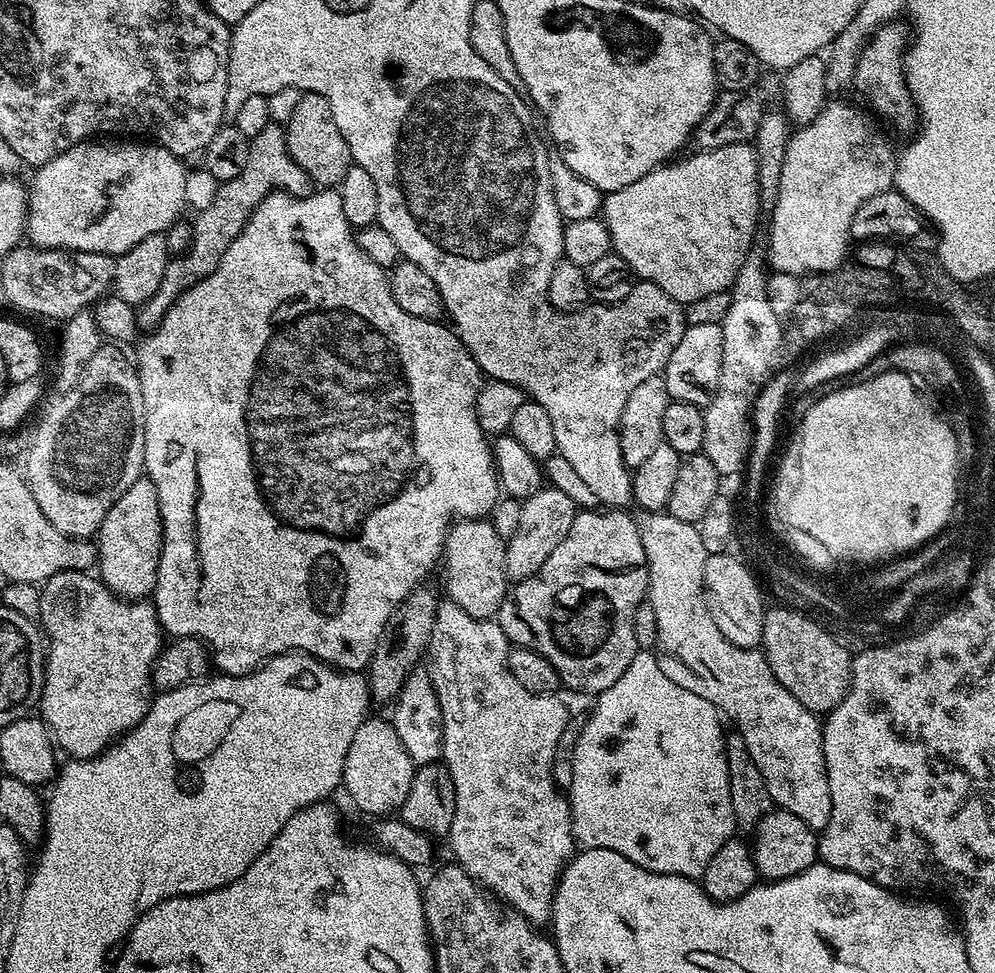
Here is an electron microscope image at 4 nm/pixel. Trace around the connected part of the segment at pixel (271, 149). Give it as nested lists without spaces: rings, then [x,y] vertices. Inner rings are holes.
[[[279,123],[268,124],[262,134],[249,139],[248,145],[250,158],[246,158],[246,170],[242,170],[238,178],[223,181],[209,208],[195,213],[196,220],[191,221],[192,241],[188,243],[188,248],[183,254],[169,259],[158,290],[154,290],[145,304],[139,305],[136,320],[141,329],[151,330],[160,325],[170,306],[174,306],[174,302],[184,291],[214,274],[222,254],[226,254],[230,242],[238,238],[242,226],[246,226],[250,214],[258,206],[258,202],[262,202],[262,198],[275,191],[288,192],[291,196],[309,196],[314,191],[313,182],[306,170],[302,170],[302,166],[298,166],[298,162],[290,158],[284,130]]]

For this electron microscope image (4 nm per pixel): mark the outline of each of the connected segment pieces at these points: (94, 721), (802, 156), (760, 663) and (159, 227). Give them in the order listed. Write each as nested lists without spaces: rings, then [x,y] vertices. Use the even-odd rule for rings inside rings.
[[[59,572],[54,574],[49,580],[44,581],[40,592],[40,620],[39,627],[46,637],[46,663],[44,665],[44,688],[40,692],[40,703],[38,705],[39,719],[44,725],[61,753],[65,752],[65,757],[74,760],[92,760],[100,753],[108,751],[115,745],[121,736],[125,736],[144,721],[144,716],[148,713],[148,708],[154,699],[154,689],[152,687],[152,669],[156,667],[156,659],[159,658],[162,649],[166,644],[166,633],[160,626],[160,620],[156,617],[156,609],[151,603],[144,600],[126,600],[122,596],[116,595],[104,584],[104,581],[88,572]]]
[[[834,98],[825,103],[809,124],[799,125],[789,135],[784,146],[780,189],[774,210],[770,213],[769,220],[772,221],[768,224],[766,260],[772,272],[785,272],[801,278],[809,274],[827,274],[832,264],[839,260],[840,253],[850,249],[850,222],[854,222],[858,206],[862,206],[866,198],[874,198],[874,194],[887,192],[893,187],[898,156],[895,151],[892,153],[891,142],[863,107],[855,108],[840,99],[844,98]]]
[[[664,510],[641,511],[639,515],[635,517],[638,538],[642,538],[648,563],[646,600],[658,617],[656,643],[661,653],[673,656],[688,671],[685,676],[673,671],[672,680],[706,698],[736,723],[735,731],[746,742],[762,778],[766,778],[766,790],[770,790],[777,809],[798,814],[813,830],[827,828],[832,821],[832,803],[824,761],[824,729],[817,713],[806,710],[774,678],[763,651],[734,646],[718,630],[704,597],[704,571],[710,554],[702,546],[699,527],[678,522]]]
[[[85,142],[75,144],[73,148],[68,148],[59,156],[54,157],[50,162],[39,165],[35,169],[36,177],[30,183],[28,193],[28,222],[26,225],[26,236],[35,247],[38,248],[63,248],[65,252],[101,252],[107,256],[121,256],[126,250],[138,246],[142,238],[159,236],[167,233],[173,224],[181,219],[180,211],[185,211],[185,185],[189,173],[187,167],[184,168],[185,161],[176,156],[170,150],[166,150],[162,145],[155,142],[144,142],[148,144],[96,144],[100,142]]]

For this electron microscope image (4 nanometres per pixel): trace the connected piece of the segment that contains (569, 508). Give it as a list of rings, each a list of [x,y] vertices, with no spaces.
[[[551,486],[541,488],[538,494],[521,503],[518,530],[514,530],[514,534],[506,541],[504,550],[504,572],[509,581],[525,580],[540,569],[542,562],[546,562],[546,558],[554,554],[558,542],[566,538],[577,511],[576,503],[569,496]]]

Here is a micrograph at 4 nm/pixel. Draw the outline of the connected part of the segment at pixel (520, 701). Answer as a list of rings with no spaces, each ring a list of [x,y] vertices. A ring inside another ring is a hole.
[[[441,602],[438,606],[434,618],[432,640],[428,644],[426,656],[429,661],[432,659],[430,675],[434,694],[438,694],[438,706],[442,710],[442,734],[444,735],[442,763],[450,770],[450,778],[454,782],[454,822],[450,822],[446,840],[447,843],[452,843],[452,852],[456,855],[453,856],[455,863],[464,868],[470,878],[474,878],[477,884],[481,884],[487,891],[493,893],[496,899],[507,907],[526,917],[532,925],[544,926],[552,918],[552,899],[556,896],[556,886],[560,883],[560,875],[563,874],[564,867],[567,866],[578,848],[572,833],[572,807],[568,805],[567,795],[557,788],[552,777],[554,750],[563,728],[569,722],[570,713],[568,713],[567,706],[559,700],[561,698],[559,695],[539,696],[534,694],[530,690],[526,690],[526,686],[522,686],[522,682],[518,682],[518,678],[514,678],[514,674],[510,674],[509,647],[506,634],[502,634],[500,625],[496,623],[495,619],[470,618],[470,614],[466,614],[466,610],[462,610],[451,602]]]

